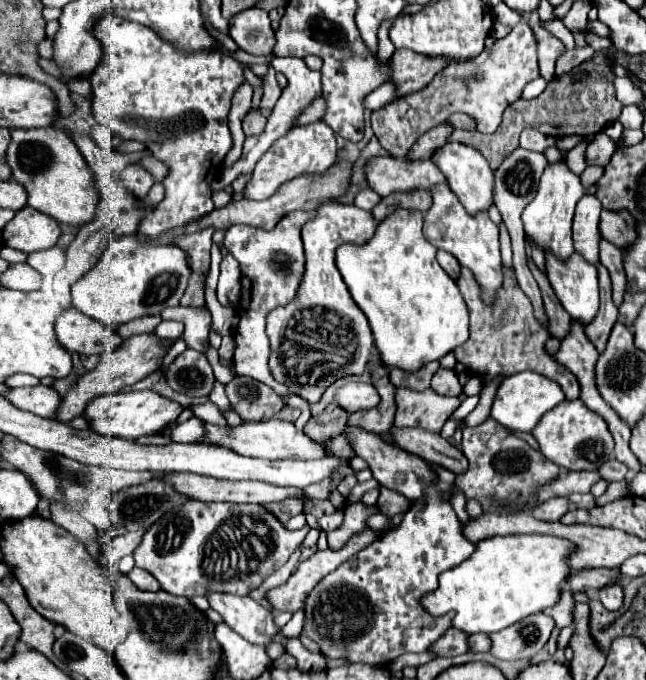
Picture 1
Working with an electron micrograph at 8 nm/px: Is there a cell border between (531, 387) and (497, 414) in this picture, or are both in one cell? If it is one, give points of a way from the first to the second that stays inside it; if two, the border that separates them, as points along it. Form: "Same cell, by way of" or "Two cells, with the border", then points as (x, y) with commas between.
Same cell, by way of (512, 402)

